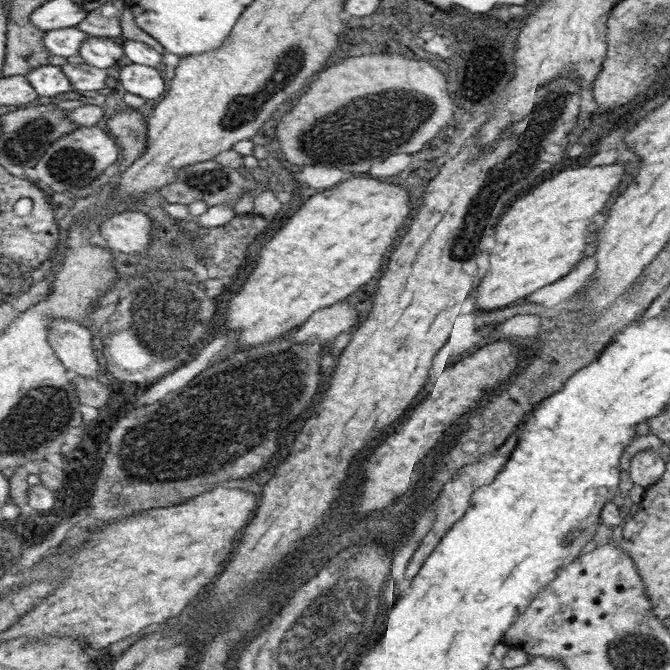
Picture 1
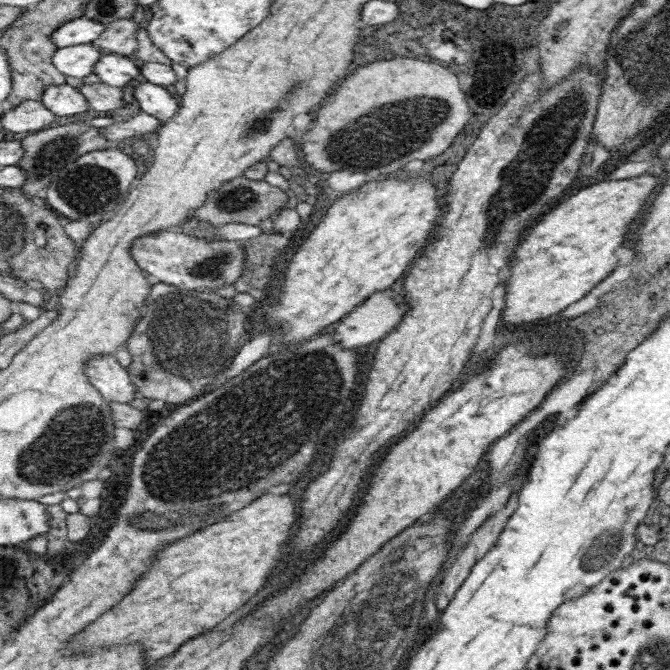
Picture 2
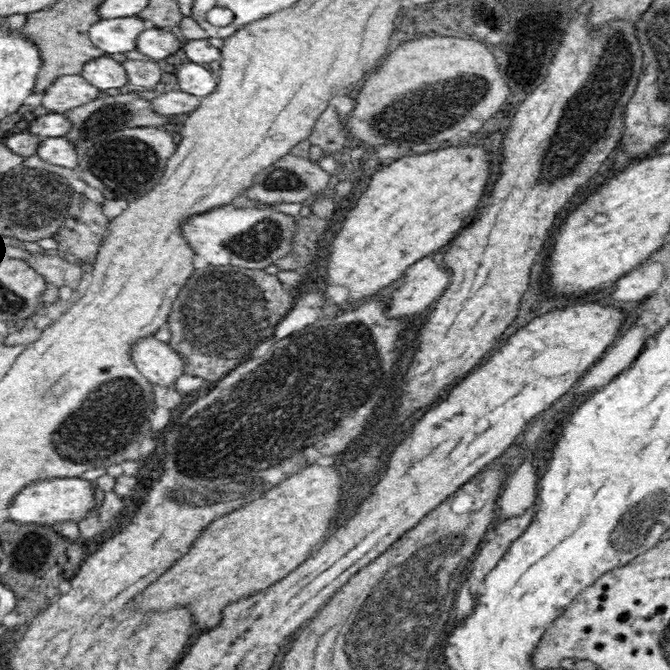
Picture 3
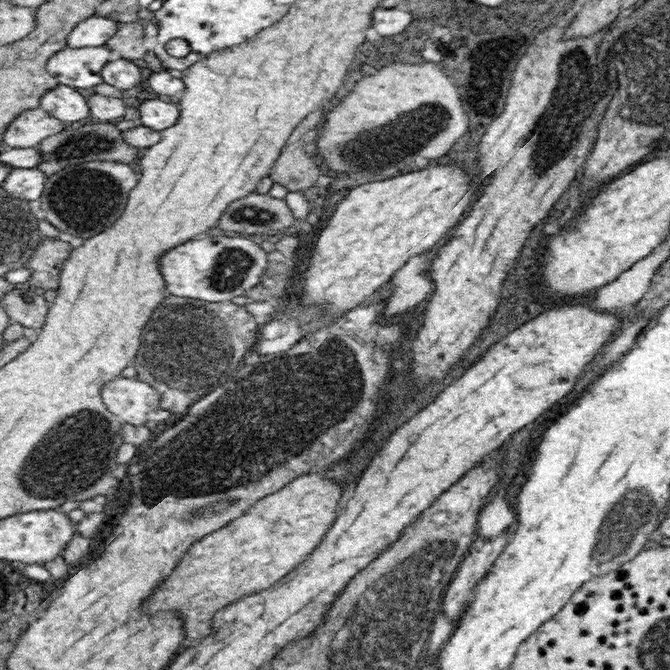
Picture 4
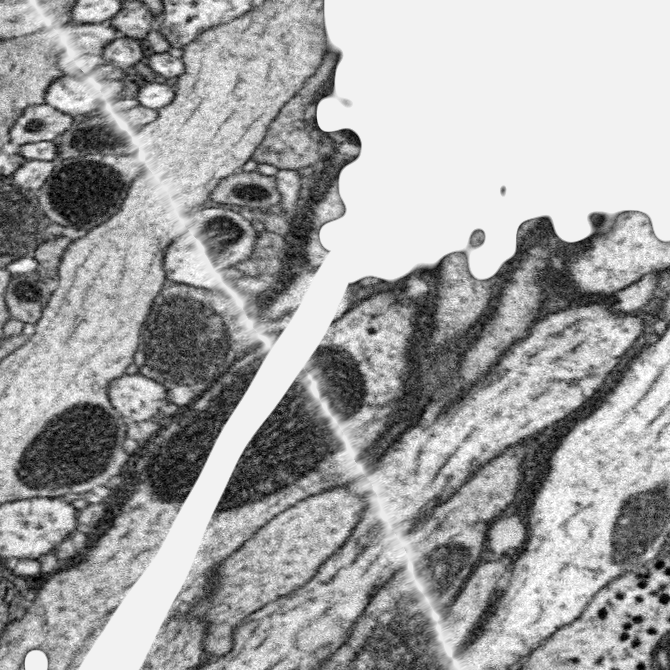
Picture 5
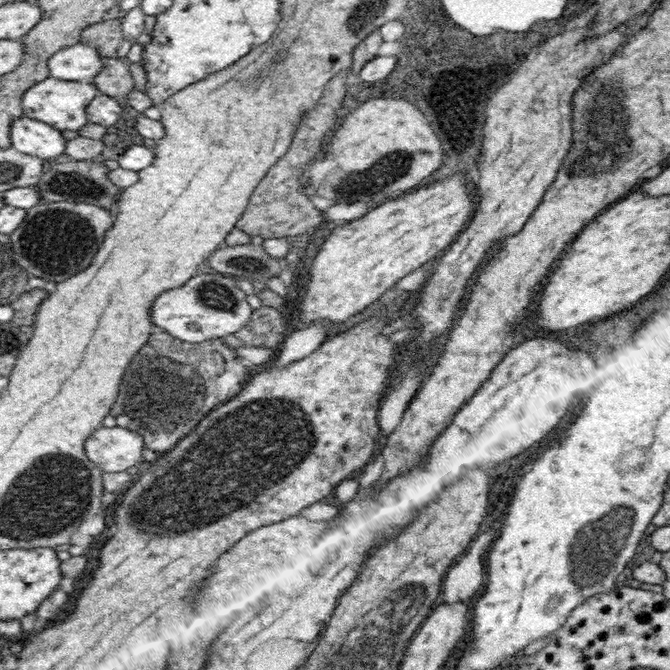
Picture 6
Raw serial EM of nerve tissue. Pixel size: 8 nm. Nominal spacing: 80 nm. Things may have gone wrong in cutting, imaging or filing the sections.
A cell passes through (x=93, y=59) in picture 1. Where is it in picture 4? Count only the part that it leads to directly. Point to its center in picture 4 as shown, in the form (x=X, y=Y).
(x=122, y=73)

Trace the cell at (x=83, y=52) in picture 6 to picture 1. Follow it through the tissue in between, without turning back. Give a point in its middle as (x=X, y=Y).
(x=62, y=12)

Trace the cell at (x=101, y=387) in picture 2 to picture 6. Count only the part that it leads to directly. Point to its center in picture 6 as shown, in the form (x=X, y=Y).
(x=112, y=450)

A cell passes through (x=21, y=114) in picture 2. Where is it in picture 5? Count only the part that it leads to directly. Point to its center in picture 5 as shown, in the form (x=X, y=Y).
(x=41, y=123)

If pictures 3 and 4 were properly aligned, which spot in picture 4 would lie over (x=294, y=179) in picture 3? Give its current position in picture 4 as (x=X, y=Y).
(x=252, y=210)

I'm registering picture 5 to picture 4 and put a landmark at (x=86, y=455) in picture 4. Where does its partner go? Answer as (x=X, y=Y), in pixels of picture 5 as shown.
(x=82, y=447)

